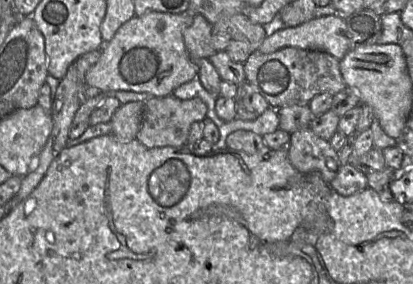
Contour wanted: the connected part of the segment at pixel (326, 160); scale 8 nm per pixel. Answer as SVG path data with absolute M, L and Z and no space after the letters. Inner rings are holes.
M310 127L290 135L287 151L294 168L303 173L318 173L328 183L342 166L330 142L317 136Z

